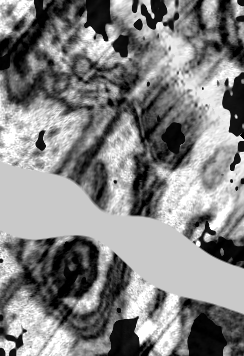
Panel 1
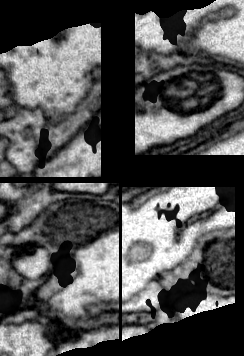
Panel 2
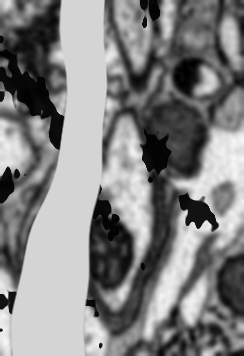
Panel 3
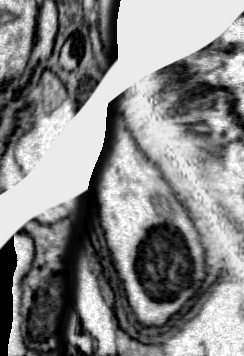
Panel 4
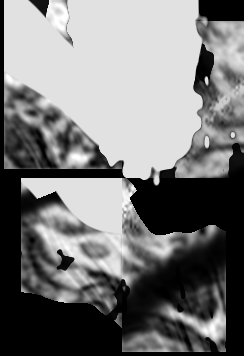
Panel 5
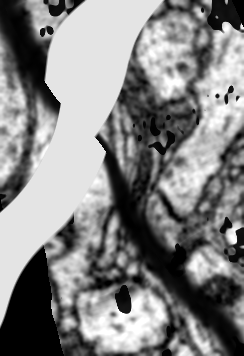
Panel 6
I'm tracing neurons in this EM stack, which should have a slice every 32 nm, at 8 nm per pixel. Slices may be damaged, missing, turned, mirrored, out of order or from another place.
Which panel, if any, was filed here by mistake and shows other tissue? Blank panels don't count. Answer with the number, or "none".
6

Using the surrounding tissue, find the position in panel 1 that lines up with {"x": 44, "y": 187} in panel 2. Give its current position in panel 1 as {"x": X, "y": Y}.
{"x": 130, "y": 93}

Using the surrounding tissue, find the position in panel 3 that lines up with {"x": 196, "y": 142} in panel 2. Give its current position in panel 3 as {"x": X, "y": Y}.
{"x": 157, "y": 245}

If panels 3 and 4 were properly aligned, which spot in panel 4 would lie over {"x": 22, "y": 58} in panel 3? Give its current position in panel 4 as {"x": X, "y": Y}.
{"x": 200, "y": 86}

